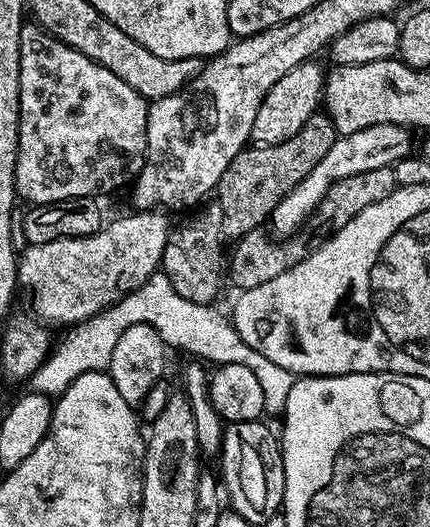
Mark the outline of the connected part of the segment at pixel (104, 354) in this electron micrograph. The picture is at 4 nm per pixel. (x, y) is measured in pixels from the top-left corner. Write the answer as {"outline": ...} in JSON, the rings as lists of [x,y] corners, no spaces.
{"outline":[[[159,271],[151,275],[139,289],[118,298],[109,309],[104,309],[94,317],[89,317],[69,330],[70,333],[62,342],[55,344],[50,350],[46,362],[34,372],[32,389],[36,393],[61,395],[82,373],[96,373],[109,370],[112,350],[120,343],[120,335],[128,331],[128,327],[147,325],[160,335],[160,339],[171,350],[183,349],[191,353],[191,358],[211,361],[211,366],[239,364],[248,367],[260,381],[264,391],[264,409],[267,414],[285,414],[288,403],[288,391],[292,391],[296,380],[295,374],[284,367],[272,363],[272,359],[264,359],[260,351],[248,347],[244,339],[234,329],[233,320],[210,305],[189,302],[178,295],[168,275]]]}

